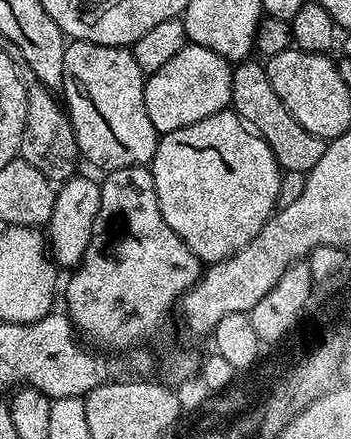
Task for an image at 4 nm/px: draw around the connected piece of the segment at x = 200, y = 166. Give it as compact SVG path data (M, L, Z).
M234 110L218 111L213 117L205 117L205 121L166 132L160 138L149 166L157 189L157 201L161 205L161 217L204 264L220 263L245 249L277 210L281 168L273 157L273 149L269 149L267 142Z

